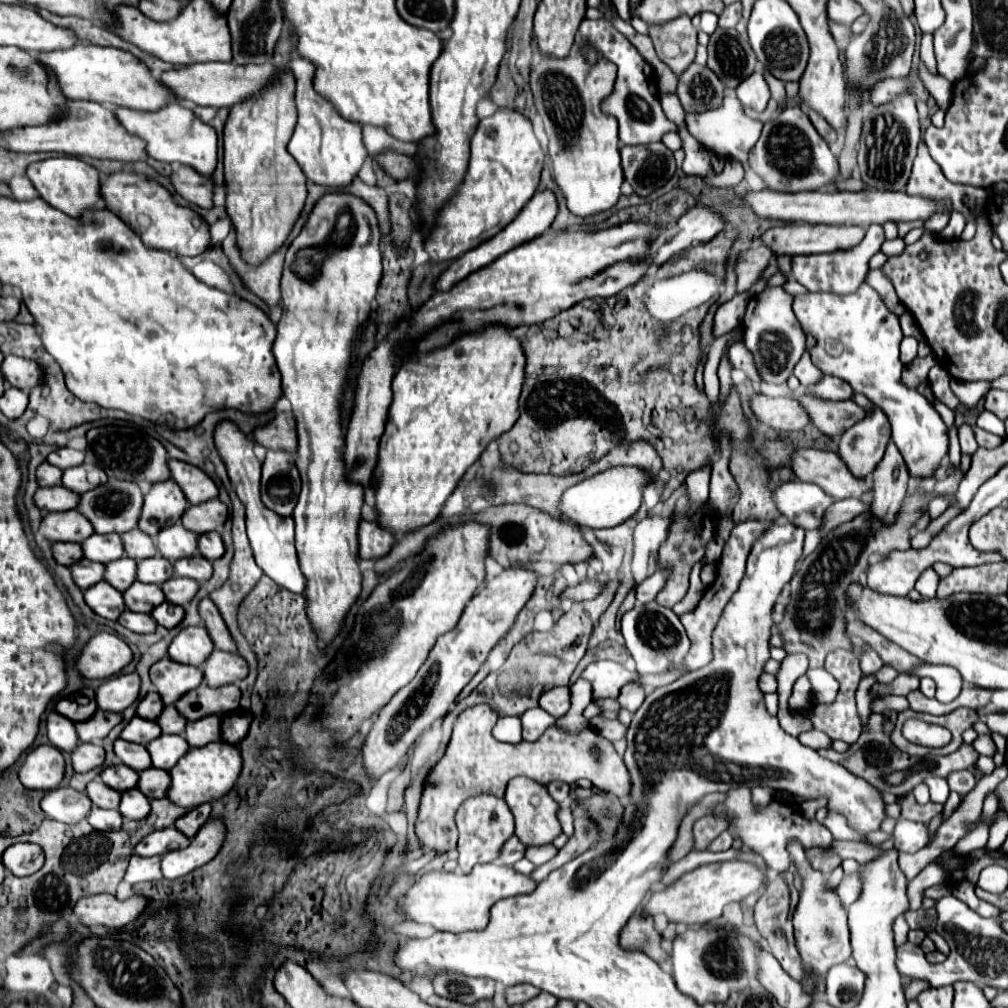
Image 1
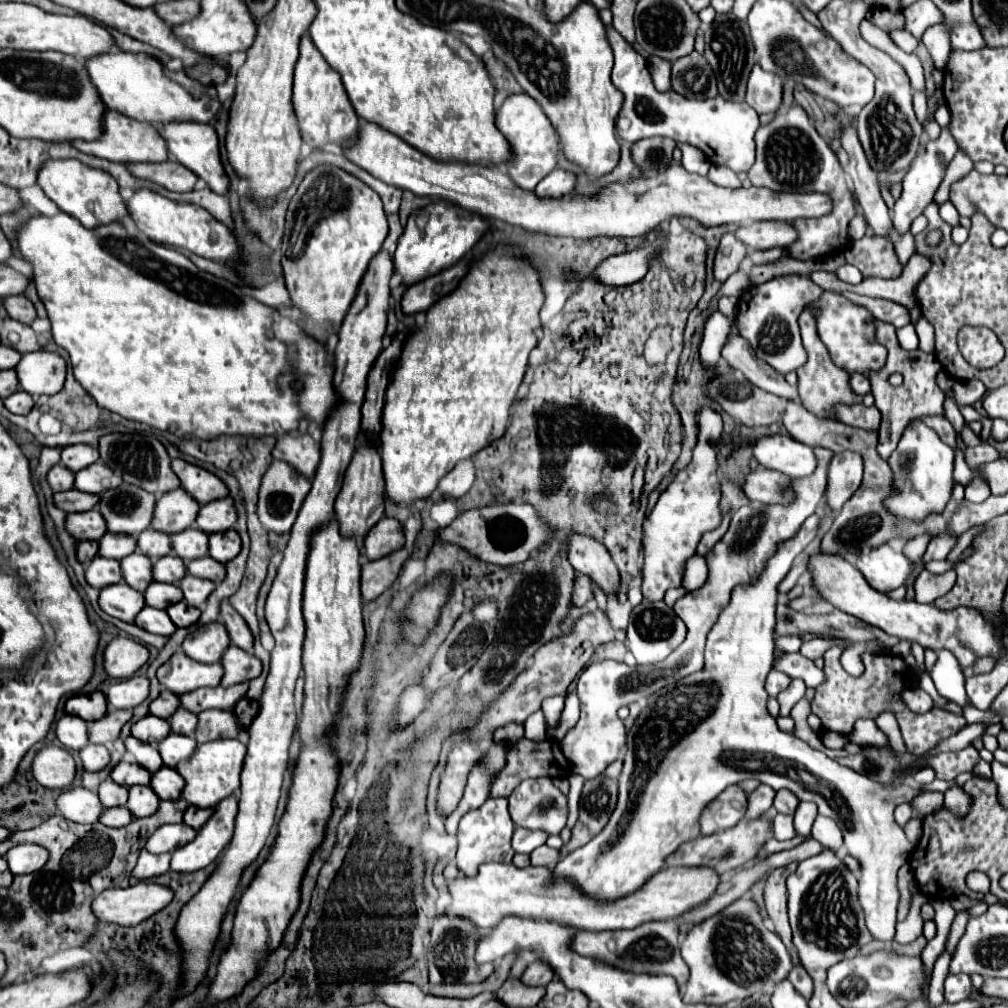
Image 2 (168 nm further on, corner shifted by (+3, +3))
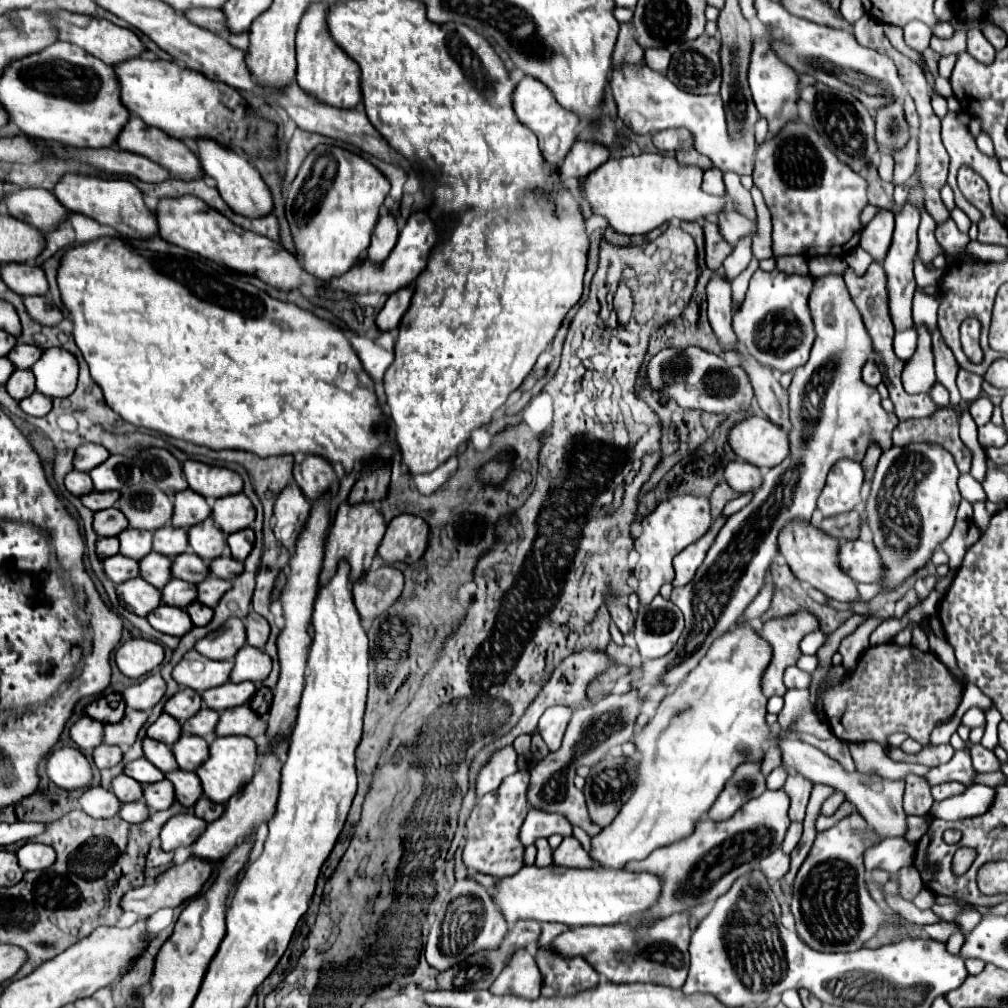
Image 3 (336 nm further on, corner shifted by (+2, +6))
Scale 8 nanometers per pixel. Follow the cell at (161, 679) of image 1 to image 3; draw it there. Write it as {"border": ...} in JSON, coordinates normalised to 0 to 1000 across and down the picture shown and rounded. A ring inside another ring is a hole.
{"border":[[[188,645],[180,653],[180,657],[172,663],[172,673],[178,681],[199,687],[225,677],[229,665],[231,665],[231,655],[215,657],[195,649],[193,645]]]}

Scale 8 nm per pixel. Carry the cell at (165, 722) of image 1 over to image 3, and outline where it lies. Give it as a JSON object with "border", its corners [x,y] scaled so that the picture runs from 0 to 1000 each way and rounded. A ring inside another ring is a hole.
{"border":[[[201,700],[193,710],[189,710],[188,714],[184,714],[180,718],[182,728],[193,728],[193,730],[207,730],[207,728],[211,728],[211,720],[215,718],[215,708],[217,706]]]}

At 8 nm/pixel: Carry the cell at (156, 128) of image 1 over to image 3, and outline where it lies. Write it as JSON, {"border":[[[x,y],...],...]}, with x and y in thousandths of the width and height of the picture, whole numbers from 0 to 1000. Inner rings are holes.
{"border":[[[193,137],[193,143],[195,143],[193,153],[199,161],[201,171],[215,181],[215,188],[217,188],[219,196],[225,200],[225,204],[231,210],[241,212],[245,216],[257,216],[271,208],[271,196],[269,196],[263,181],[259,179],[257,171],[243,159],[241,153],[221,145],[219,141],[215,141],[211,137]]]}

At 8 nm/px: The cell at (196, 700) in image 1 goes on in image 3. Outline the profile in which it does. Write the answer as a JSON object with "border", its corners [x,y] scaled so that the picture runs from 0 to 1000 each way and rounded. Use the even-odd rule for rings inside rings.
{"border":[[[223,677],[215,683],[207,683],[207,685],[199,687],[199,694],[205,702],[219,706],[223,702],[245,698],[247,692],[251,692],[251,688],[253,688],[251,677],[239,677],[239,679]]]}

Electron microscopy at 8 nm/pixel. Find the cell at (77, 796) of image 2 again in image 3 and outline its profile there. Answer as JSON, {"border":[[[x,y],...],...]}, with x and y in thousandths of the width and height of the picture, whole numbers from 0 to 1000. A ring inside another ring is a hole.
{"border":[[[88,780],[78,790],[76,802],[80,802],[90,812],[112,812],[118,804],[118,798],[112,786],[100,780]]]}

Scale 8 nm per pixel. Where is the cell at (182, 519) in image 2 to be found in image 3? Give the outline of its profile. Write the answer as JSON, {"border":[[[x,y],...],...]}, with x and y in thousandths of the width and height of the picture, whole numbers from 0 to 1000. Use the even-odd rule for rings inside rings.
{"border":[[[189,484],[180,486],[172,494],[172,514],[170,520],[174,524],[188,524],[191,520],[201,518],[209,510],[207,500],[199,490],[193,490]]]}

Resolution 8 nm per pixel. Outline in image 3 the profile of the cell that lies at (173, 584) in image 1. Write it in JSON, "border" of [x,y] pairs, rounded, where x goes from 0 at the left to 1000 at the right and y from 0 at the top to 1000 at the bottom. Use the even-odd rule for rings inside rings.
{"border":[[[205,571],[201,577],[195,579],[195,595],[207,603],[213,603],[217,593],[229,583],[227,575],[219,575],[213,571]]]}

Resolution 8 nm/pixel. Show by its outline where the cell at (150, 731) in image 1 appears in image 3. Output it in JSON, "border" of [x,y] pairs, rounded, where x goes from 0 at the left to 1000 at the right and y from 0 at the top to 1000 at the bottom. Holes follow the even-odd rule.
{"border":[[[160,708],[148,722],[146,722],[146,730],[152,734],[158,734],[166,740],[172,740],[172,736],[176,736],[176,732],[180,730],[180,718],[176,714],[172,714],[168,708]]]}

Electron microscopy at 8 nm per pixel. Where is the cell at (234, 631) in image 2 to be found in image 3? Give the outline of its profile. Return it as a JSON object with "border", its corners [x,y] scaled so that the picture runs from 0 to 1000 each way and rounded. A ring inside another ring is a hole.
{"border":[[[251,605],[243,613],[243,627],[245,627],[245,639],[253,643],[261,643],[267,633],[267,619],[263,613],[253,609]]]}

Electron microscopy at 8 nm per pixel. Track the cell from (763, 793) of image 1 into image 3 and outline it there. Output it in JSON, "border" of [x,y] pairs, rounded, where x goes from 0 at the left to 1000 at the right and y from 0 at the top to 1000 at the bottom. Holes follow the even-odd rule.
{"border":[[[775,760],[775,762],[769,762],[769,764],[761,770],[761,782],[763,782],[763,784],[773,784],[773,782],[779,778],[779,772],[781,772],[781,768],[779,768],[777,760]]]}

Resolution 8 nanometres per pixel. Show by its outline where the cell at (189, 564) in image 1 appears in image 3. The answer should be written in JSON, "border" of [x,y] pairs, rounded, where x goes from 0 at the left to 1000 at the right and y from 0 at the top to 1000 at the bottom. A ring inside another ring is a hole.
{"border":[[[217,552],[213,556],[207,558],[207,567],[215,573],[221,573],[221,575],[229,575],[231,571],[239,569],[241,567],[241,560],[235,558],[233,554],[229,552]]]}

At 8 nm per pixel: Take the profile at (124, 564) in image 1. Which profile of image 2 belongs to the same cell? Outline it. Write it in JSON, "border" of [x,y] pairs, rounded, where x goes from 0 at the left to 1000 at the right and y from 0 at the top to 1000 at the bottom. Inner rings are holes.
{"border":[[[139,547],[123,553],[119,557],[121,561],[121,574],[137,584],[137,586],[143,586],[147,584],[147,580],[151,578],[151,555],[143,553]]]}

